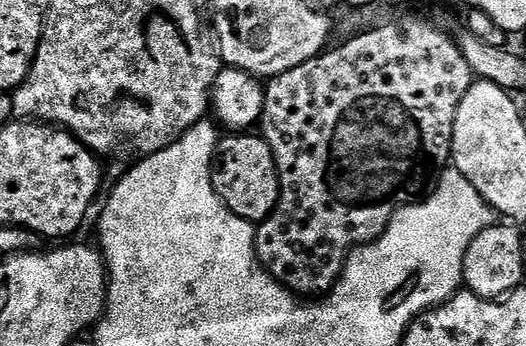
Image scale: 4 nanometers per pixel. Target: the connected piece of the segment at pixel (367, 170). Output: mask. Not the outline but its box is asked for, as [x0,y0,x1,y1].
[256,19,474,297]

